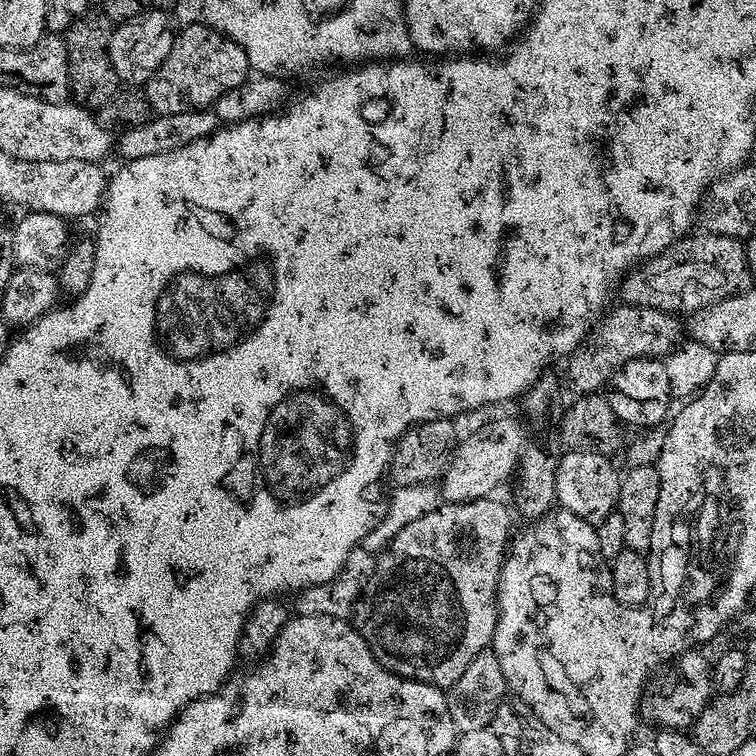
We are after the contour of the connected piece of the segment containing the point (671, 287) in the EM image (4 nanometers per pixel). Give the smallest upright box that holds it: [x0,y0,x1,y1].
[622,232,754,314]

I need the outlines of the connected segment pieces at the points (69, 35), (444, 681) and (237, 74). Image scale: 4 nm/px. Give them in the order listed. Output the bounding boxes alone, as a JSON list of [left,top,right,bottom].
[[64,10,122,110],[350,499,514,690],[142,24,249,116]]

